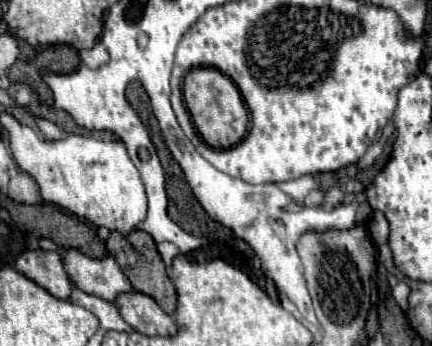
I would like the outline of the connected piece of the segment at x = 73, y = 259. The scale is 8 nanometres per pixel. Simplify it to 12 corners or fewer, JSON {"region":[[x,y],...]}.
{"region":[[59,250],[69,278],[109,304],[133,292],[117,262]]}

